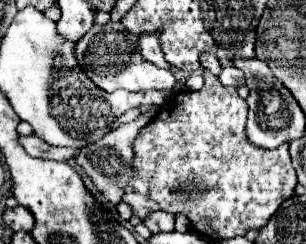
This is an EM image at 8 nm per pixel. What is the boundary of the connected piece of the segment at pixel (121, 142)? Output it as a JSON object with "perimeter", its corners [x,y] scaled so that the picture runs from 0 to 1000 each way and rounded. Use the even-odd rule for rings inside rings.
{"perimeter":[[[497,459],[484,467],[464,467],[458,484],[444,484],[438,500],[425,508],[405,508],[379,533],[359,533],[340,566],[327,566],[320,582],[307,590],[288,590],[275,598],[255,639],[242,648],[248,672],[275,697],[275,713],[307,746],[307,762],[320,770],[320,787],[366,836],[379,844],[399,811],[399,770],[412,762],[412,738],[425,738],[425,656],[431,656],[431,582],[438,566],[451,557],[458,525],[477,516],[490,492],[497,492]]]}

